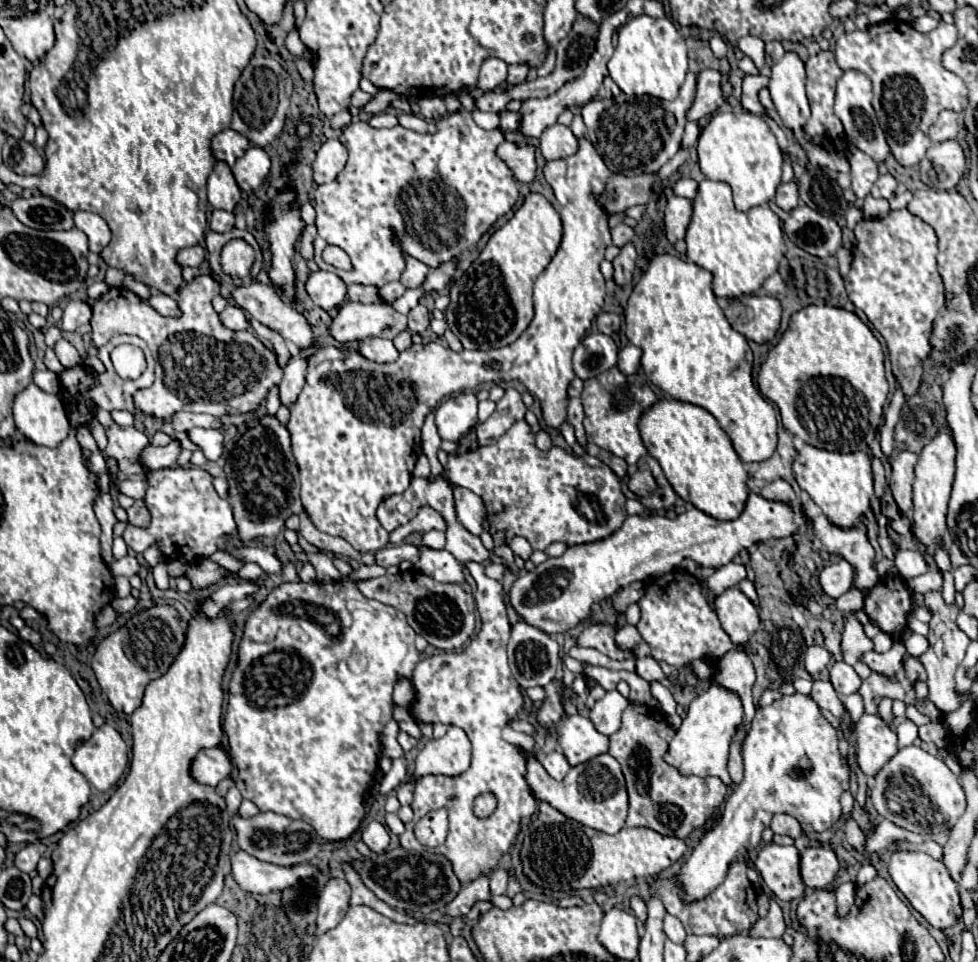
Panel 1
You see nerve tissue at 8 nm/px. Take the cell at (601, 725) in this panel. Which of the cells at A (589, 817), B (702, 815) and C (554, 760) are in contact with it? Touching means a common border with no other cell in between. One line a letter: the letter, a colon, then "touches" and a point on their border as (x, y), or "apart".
A: apart
B: touches (620, 721)
C: apart

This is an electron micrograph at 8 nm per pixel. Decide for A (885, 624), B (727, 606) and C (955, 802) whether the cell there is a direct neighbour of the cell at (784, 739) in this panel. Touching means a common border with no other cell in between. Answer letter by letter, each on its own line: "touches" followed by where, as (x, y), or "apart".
A: apart
B: apart
C: apart

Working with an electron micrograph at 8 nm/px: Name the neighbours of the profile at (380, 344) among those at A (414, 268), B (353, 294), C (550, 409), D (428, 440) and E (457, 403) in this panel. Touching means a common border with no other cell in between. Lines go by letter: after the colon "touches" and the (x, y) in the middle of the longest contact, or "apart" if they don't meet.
A: apart
B: apart
C: touches (376, 361)
D: apart
E: apart

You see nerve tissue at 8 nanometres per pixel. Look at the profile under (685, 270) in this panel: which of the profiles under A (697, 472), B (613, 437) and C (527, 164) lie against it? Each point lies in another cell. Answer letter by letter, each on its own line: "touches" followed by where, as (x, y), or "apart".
A: touches (713, 417)
B: touches (651, 385)
C: apart

